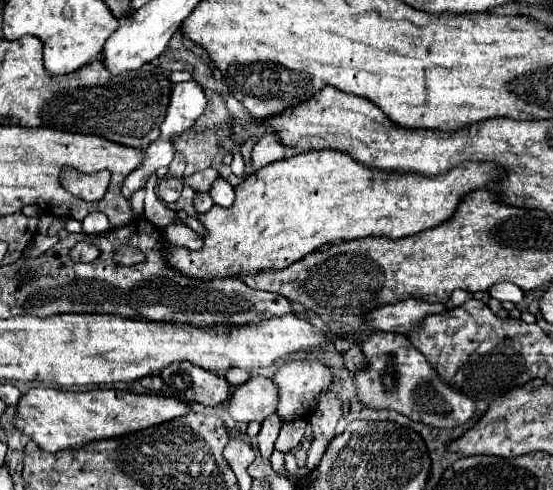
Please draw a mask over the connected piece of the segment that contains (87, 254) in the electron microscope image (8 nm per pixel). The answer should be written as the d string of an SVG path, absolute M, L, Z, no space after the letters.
M76 243L74 249L70 251L70 259L72 261L82 261L82 263L92 263L96 261L100 255L100 249L88 243Z

